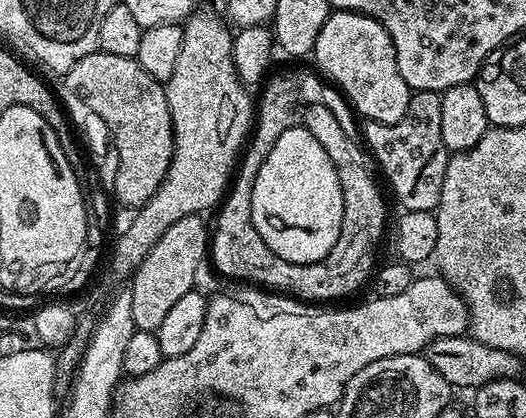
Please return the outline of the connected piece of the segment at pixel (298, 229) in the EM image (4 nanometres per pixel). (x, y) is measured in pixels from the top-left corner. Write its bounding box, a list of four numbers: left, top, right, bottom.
[252,123,344,265]

